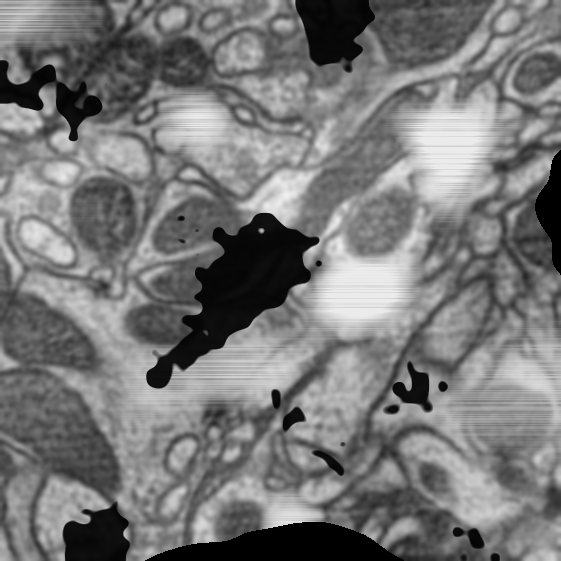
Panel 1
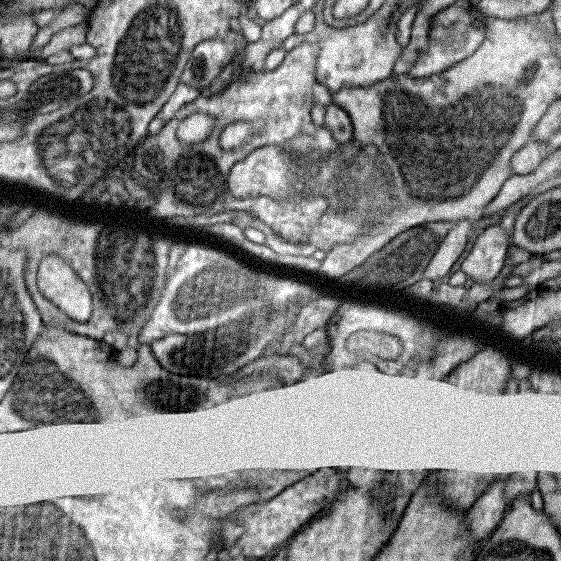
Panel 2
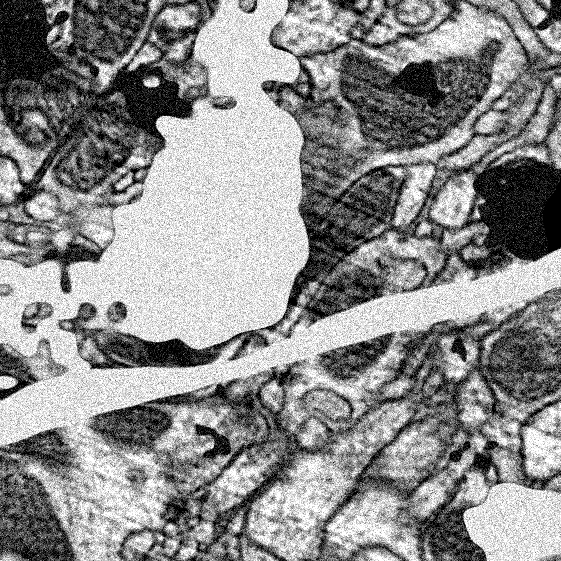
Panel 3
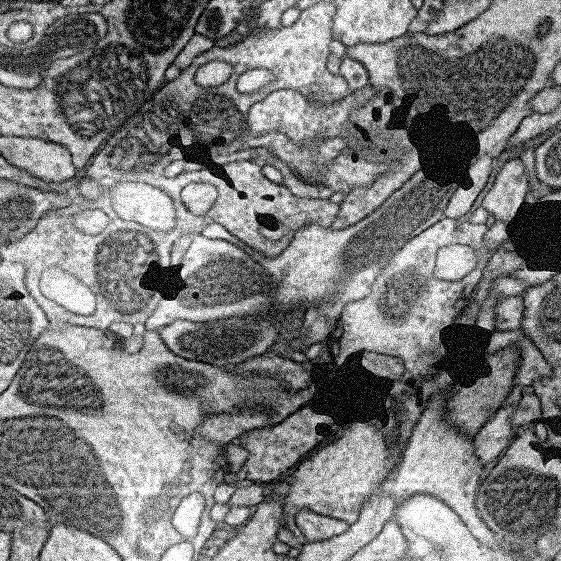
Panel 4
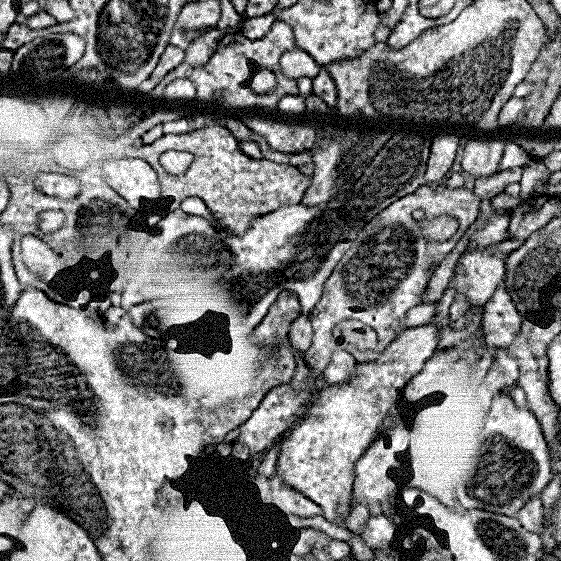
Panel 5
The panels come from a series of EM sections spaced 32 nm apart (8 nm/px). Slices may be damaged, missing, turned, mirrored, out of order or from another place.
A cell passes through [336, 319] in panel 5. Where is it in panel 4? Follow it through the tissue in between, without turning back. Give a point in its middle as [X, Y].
[409, 315]

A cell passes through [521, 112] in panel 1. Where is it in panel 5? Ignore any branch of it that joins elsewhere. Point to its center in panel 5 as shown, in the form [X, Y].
[513, 157]

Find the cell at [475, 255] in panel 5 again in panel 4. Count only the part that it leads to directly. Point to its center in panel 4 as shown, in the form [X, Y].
[509, 312]

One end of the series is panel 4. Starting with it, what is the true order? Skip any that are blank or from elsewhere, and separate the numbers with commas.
4, 2, 1, 3, 5

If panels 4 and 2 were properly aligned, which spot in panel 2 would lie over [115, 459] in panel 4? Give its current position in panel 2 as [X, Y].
[108, 542]

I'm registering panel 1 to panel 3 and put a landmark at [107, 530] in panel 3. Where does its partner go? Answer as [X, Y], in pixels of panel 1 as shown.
[151, 439]

